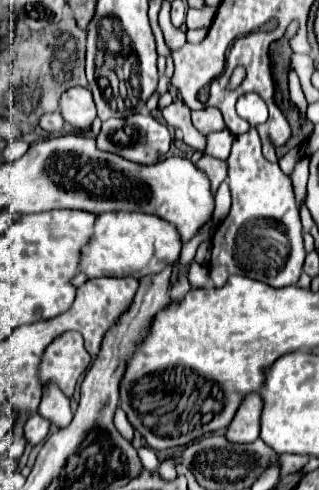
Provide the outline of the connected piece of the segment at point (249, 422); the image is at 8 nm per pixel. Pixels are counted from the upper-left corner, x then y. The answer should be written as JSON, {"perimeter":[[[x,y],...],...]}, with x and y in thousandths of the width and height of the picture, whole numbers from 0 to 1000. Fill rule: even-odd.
{"perimeter":[[[790,800],[771,808],[759,820],[759,833],[746,833],[746,849],[734,849],[708,894],[746,902],[746,906],[777,906],[796,902],[815,890],[815,853],[821,853],[821,808]]]}

